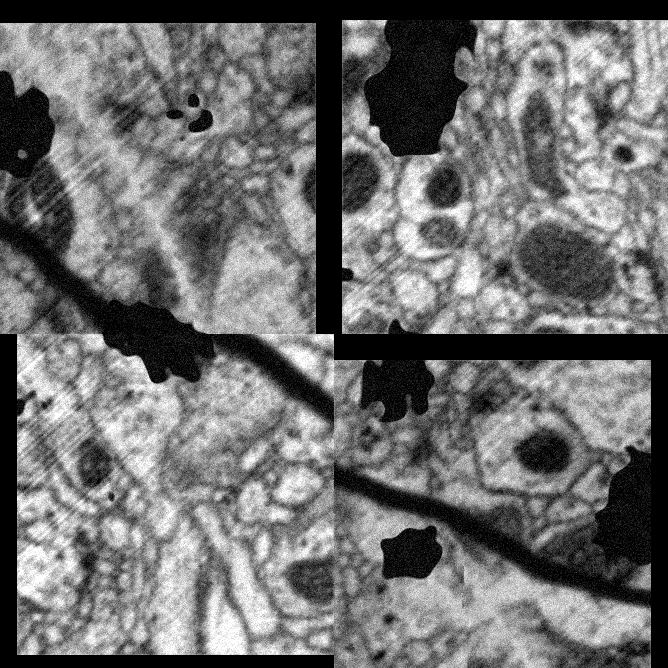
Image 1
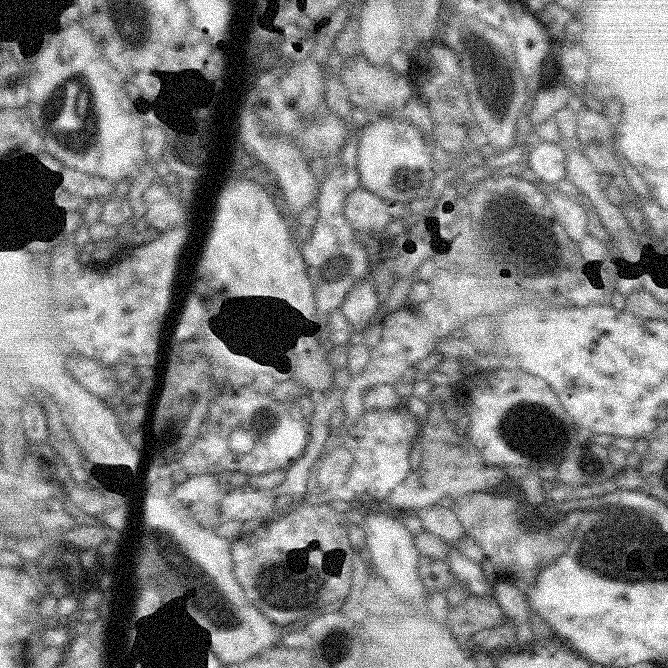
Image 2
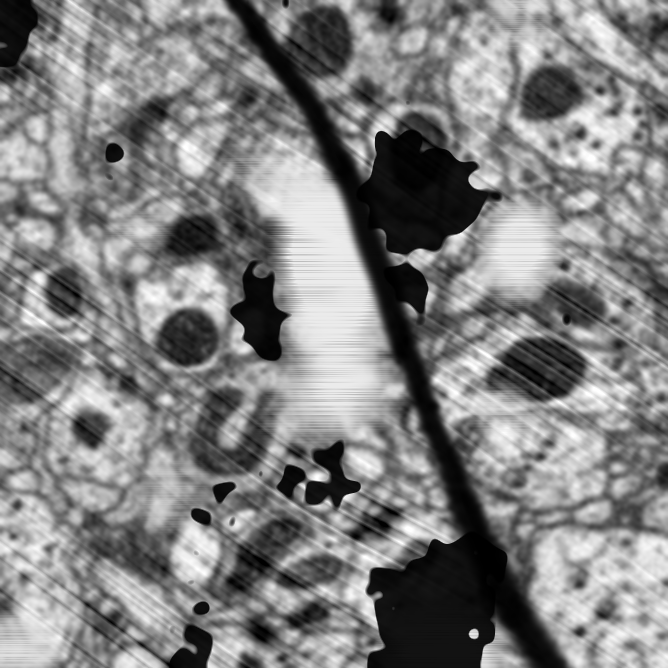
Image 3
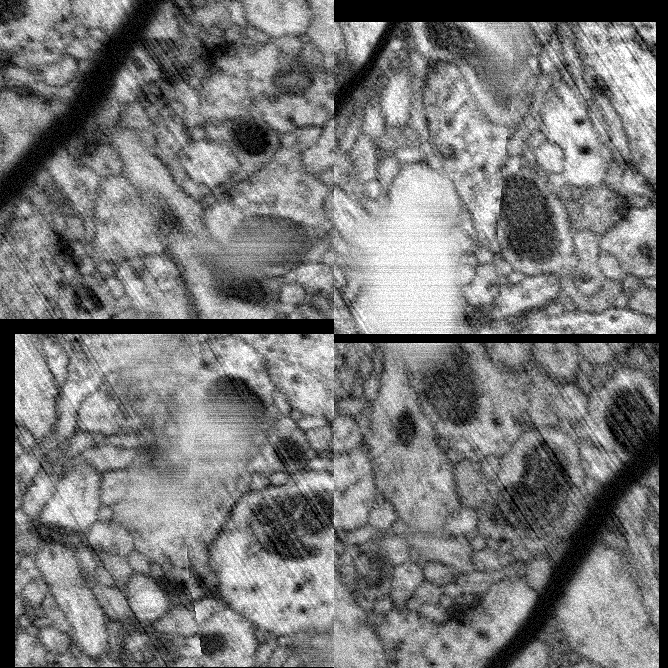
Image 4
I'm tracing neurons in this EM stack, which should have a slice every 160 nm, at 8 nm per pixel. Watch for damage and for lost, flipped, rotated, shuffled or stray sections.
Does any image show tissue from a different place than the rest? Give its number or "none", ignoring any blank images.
none

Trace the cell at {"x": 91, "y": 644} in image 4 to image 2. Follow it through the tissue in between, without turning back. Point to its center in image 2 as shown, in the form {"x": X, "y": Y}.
{"x": 393, "y": 552}

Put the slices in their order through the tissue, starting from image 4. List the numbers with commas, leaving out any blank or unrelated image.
4, 2, 1, 3

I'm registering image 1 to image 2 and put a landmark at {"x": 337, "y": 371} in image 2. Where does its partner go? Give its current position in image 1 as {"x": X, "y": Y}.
{"x": 340, "y": 436}

